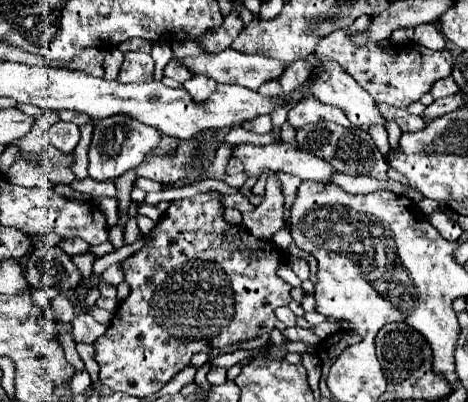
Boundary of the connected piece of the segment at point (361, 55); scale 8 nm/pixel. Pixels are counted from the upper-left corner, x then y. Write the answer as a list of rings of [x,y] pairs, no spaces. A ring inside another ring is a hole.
[[[360,16],[350,28],[332,32],[318,44],[316,56],[320,60],[332,60],[338,62],[370,96],[374,96],[376,102],[386,102],[396,108],[406,108],[408,104],[420,100],[436,80],[446,78],[452,74],[452,54],[450,50],[430,50],[426,46],[420,46],[416,42],[408,42],[402,46],[388,46],[382,48],[380,42],[368,40],[366,44],[354,44],[352,36],[358,32],[370,30],[372,16]]]

